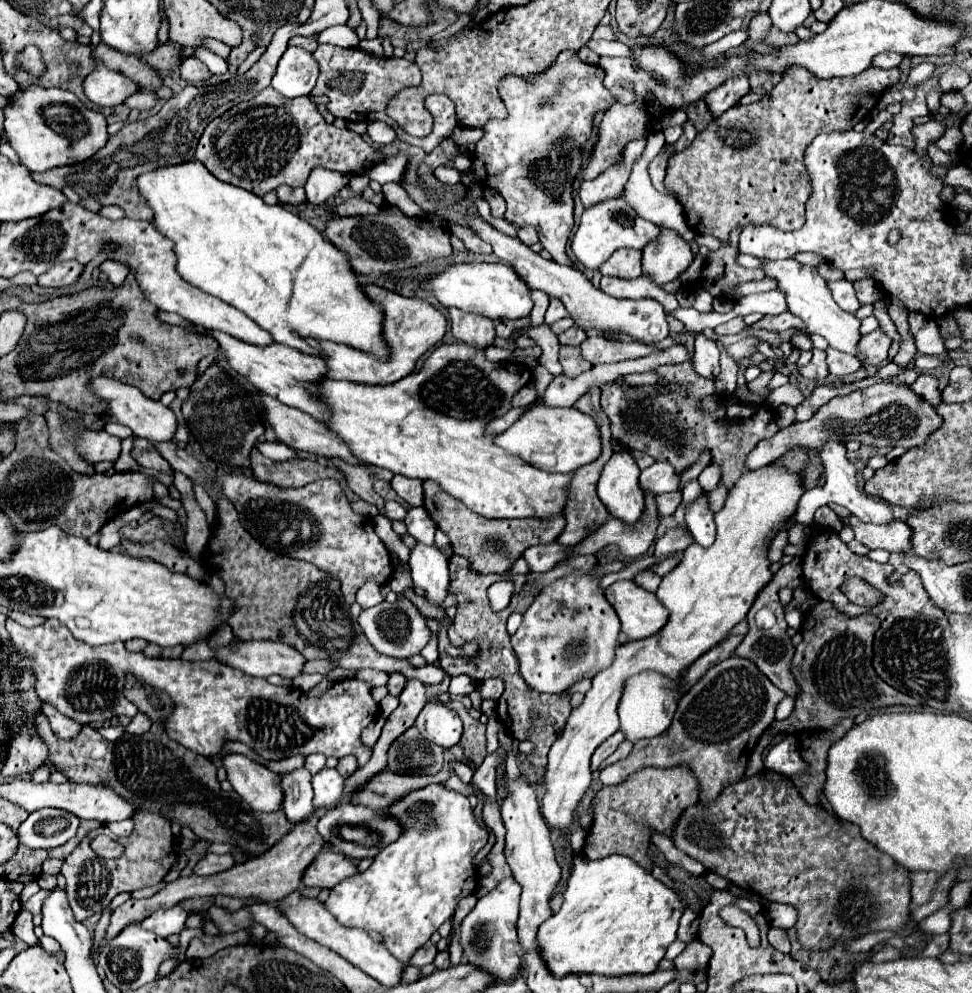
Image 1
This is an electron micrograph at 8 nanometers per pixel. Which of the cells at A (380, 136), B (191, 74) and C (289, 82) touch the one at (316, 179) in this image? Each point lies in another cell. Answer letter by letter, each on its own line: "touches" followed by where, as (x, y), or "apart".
A: apart
B: apart
C: apart

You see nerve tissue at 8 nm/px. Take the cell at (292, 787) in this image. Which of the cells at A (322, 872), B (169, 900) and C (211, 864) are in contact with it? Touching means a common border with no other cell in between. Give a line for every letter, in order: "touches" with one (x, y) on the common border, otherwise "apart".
A: apart
B: touches (306, 818)
C: apart

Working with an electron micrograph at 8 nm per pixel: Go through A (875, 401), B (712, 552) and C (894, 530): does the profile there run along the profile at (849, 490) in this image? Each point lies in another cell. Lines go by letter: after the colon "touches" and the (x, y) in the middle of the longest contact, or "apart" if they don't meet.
A: touches (831, 439)
B: touches (798, 504)
C: touches (871, 523)

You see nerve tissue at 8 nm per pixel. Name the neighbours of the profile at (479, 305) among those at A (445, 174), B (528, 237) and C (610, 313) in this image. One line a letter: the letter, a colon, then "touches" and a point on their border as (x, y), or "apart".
A: apart
B: apart
C: touches (518, 274)

